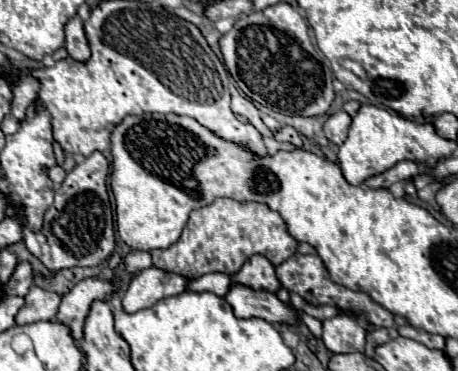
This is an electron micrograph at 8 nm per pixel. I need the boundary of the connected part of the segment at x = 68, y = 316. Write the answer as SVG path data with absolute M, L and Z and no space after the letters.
M86 278L80 284L76 284L66 296L62 296L60 308L56 312L56 322L68 326L70 336L74 342L82 342L82 326L86 320L86 314L90 310L92 300L106 300L110 292L114 292L116 286L112 282L102 282L98 278Z

